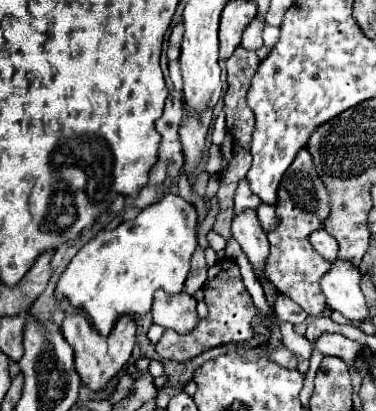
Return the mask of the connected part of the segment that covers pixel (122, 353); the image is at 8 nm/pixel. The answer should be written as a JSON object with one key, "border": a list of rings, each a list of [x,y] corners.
{"border":[[[68,300],[60,302],[60,310],[64,312],[64,322],[62,322],[62,336],[66,336],[66,342],[74,348],[74,368],[78,368],[78,376],[82,376],[82,384],[88,386],[92,392],[104,390],[112,378],[124,368],[124,364],[128,362],[134,344],[136,344],[136,324],[130,316],[122,316],[116,326],[114,332],[110,336],[100,336],[96,332],[96,328],[90,324],[88,318],[84,318],[82,312],[66,312],[70,308]]]}

